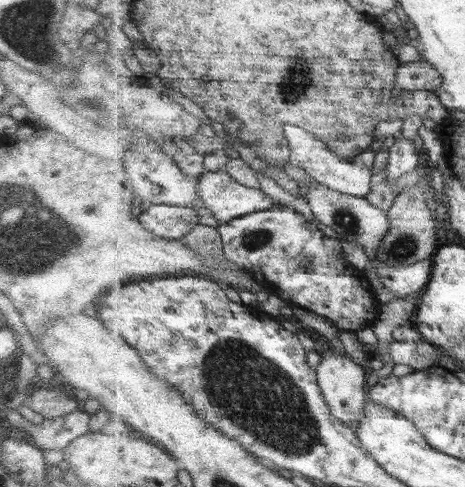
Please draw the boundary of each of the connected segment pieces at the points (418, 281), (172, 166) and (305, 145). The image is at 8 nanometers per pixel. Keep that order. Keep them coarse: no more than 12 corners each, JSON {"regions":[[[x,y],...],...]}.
{"regions":[[[433,258],[410,265],[370,261],[395,298],[418,297],[431,280]],[[162,151],[138,202],[193,208],[197,179]],[[283,124],[293,158],[321,185],[368,196],[371,168]]]}

